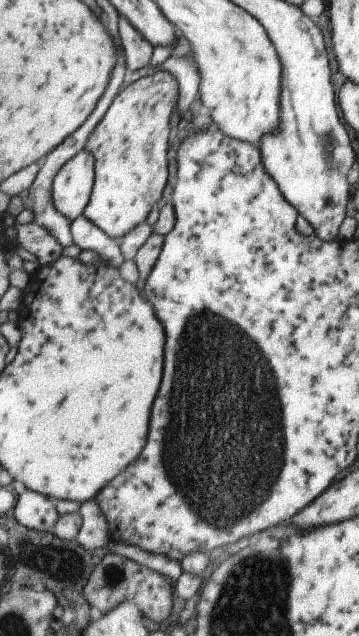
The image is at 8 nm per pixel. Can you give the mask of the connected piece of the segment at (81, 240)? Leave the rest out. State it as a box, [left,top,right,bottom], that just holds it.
[70,214,126,266]

